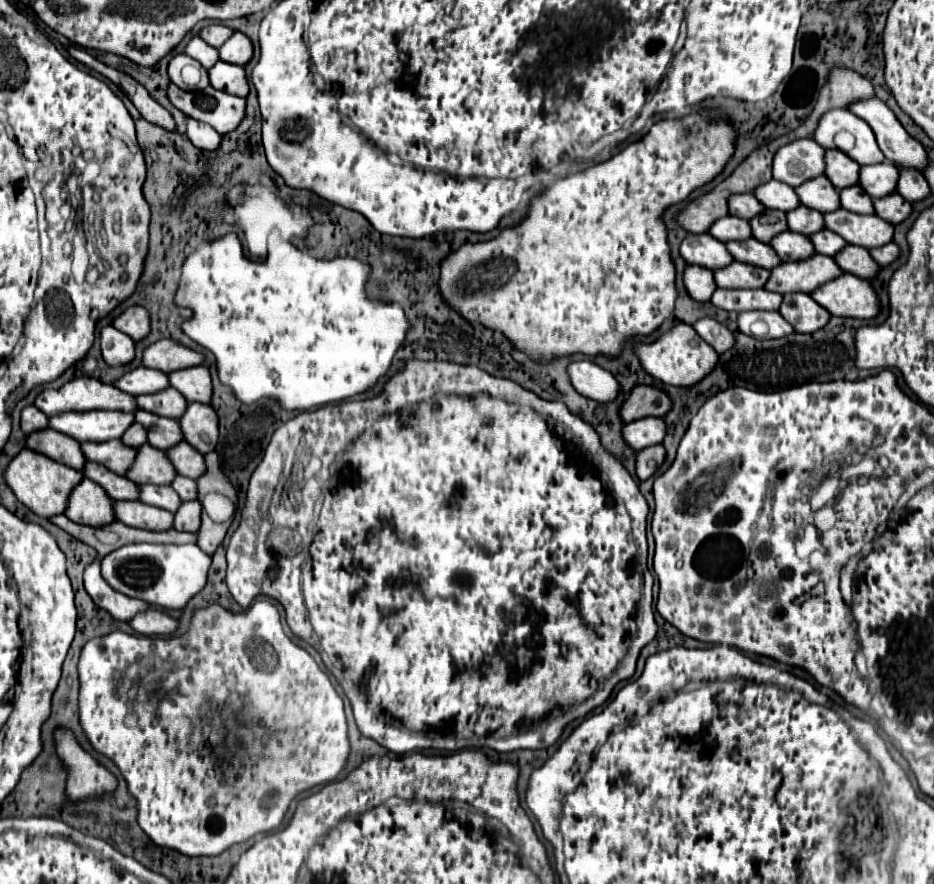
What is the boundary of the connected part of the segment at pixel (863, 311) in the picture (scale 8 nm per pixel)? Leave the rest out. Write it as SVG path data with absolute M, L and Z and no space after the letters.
M848 272L818 286L810 296L832 316L874 318L878 314L878 298L870 282Z

